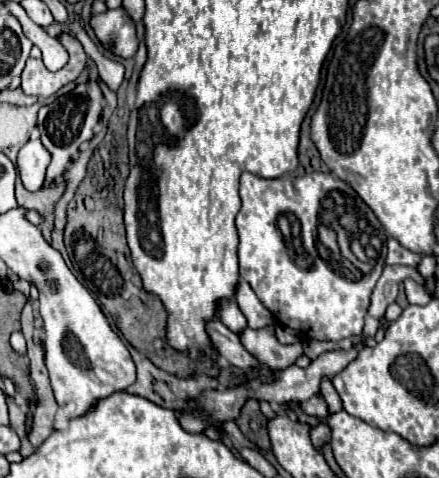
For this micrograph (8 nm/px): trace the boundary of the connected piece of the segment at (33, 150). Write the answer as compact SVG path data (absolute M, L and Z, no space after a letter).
M29 140L17 156L17 168L19 176L23 180L23 186L31 192L37 192L43 186L45 170L49 164L49 152L43 148L39 140Z

